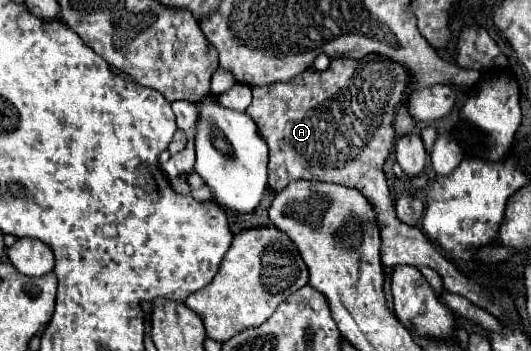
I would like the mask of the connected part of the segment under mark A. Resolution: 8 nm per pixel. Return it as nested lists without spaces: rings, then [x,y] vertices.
[[[369,53],[363,59],[333,59],[329,69],[323,73],[307,69],[305,73],[297,75],[293,81],[287,83],[271,83],[253,87],[253,103],[247,107],[247,115],[255,121],[261,137],[269,145],[269,187],[279,193],[291,181],[307,179],[307,181],[327,181],[345,187],[353,187],[363,193],[365,199],[373,205],[375,221],[381,231],[381,261],[387,267],[395,267],[399,263],[407,265],[427,265],[435,269],[441,279],[443,287],[451,293],[465,297],[465,275],[449,263],[441,251],[417,229],[405,225],[397,219],[393,199],[385,181],[383,165],[391,153],[395,143],[395,129],[393,119],[397,107],[409,93],[409,71],[401,67],[401,63],[387,59],[377,53]]]

